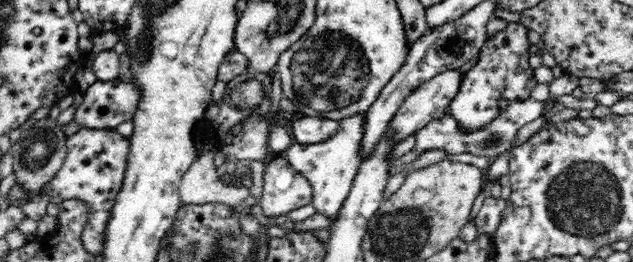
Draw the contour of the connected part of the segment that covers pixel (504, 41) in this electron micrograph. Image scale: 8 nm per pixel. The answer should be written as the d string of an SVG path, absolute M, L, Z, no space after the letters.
M511 22L495 37L487 39L478 52L476 65L468 70L461 81L461 88L453 102L449 103L450 114L461 130L473 132L493 122L509 104L530 100L532 91L538 86L529 65L528 29L522 24Z

